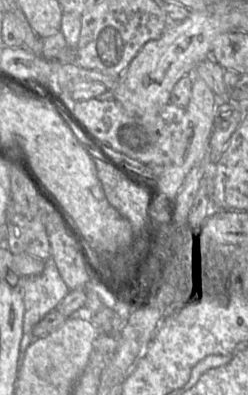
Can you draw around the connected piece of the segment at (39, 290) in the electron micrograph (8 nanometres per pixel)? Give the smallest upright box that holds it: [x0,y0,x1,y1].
[18,257,70,370]

